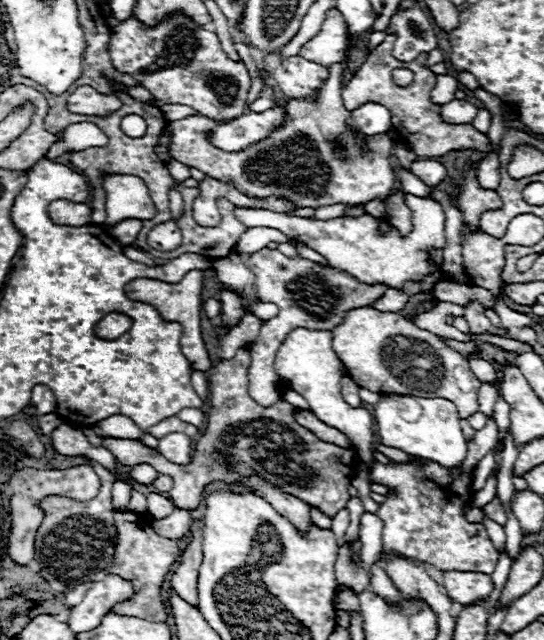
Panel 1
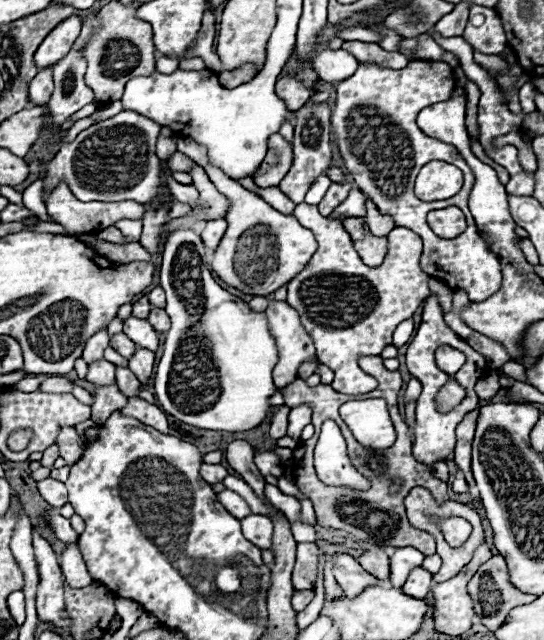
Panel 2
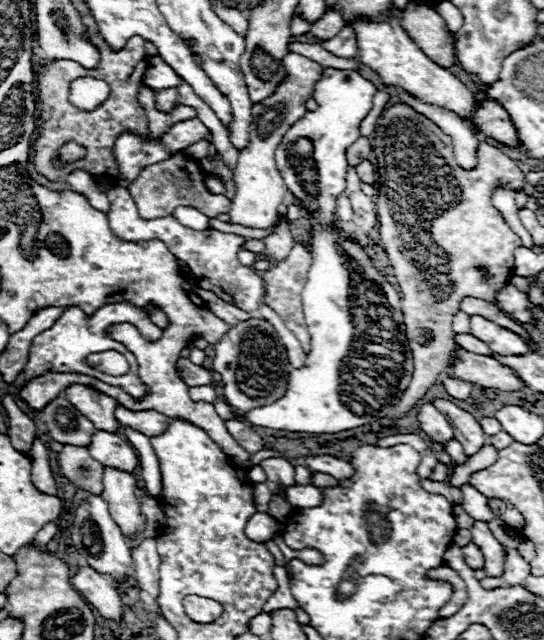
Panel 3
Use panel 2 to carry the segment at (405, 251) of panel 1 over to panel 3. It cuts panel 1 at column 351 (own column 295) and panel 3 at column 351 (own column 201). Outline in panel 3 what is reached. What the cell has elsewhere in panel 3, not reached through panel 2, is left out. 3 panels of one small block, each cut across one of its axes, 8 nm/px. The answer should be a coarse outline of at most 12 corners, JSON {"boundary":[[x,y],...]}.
{"boundary":[[360,138],[346,150],[350,166],[372,154],[370,140]]}

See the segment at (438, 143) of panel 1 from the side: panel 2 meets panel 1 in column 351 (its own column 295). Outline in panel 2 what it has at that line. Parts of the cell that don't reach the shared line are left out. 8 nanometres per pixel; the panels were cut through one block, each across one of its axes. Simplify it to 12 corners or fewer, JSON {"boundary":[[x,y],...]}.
{"boundary":[[276,82],[276,94],[290,110],[310,98],[302,82]]}

